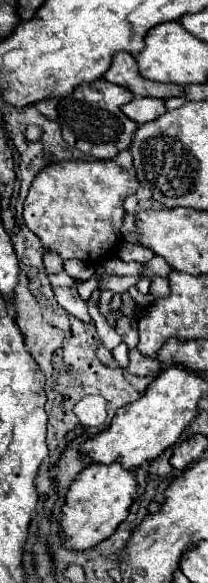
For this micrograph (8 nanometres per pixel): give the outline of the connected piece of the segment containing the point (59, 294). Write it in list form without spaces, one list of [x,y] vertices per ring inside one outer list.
[[[58,286],[58,288],[54,288],[54,298],[66,312],[80,318],[82,322],[90,322],[86,302],[78,296],[76,286]]]

